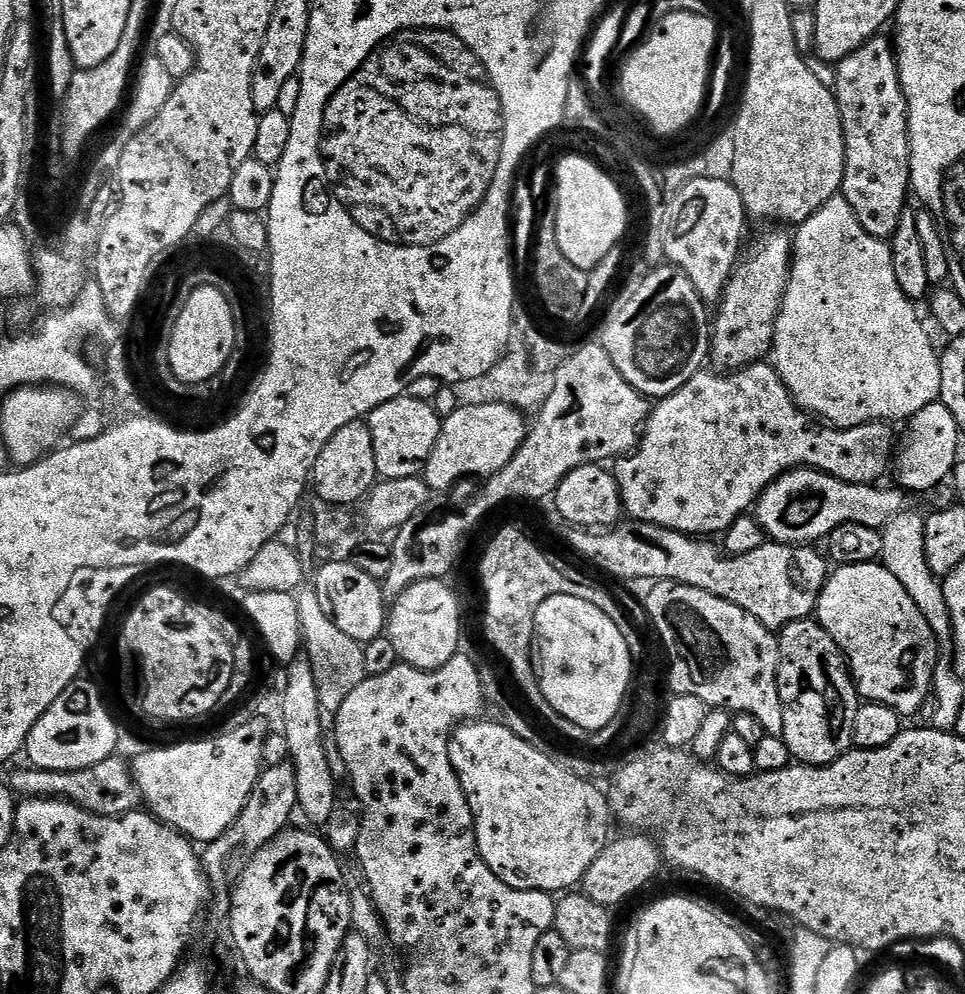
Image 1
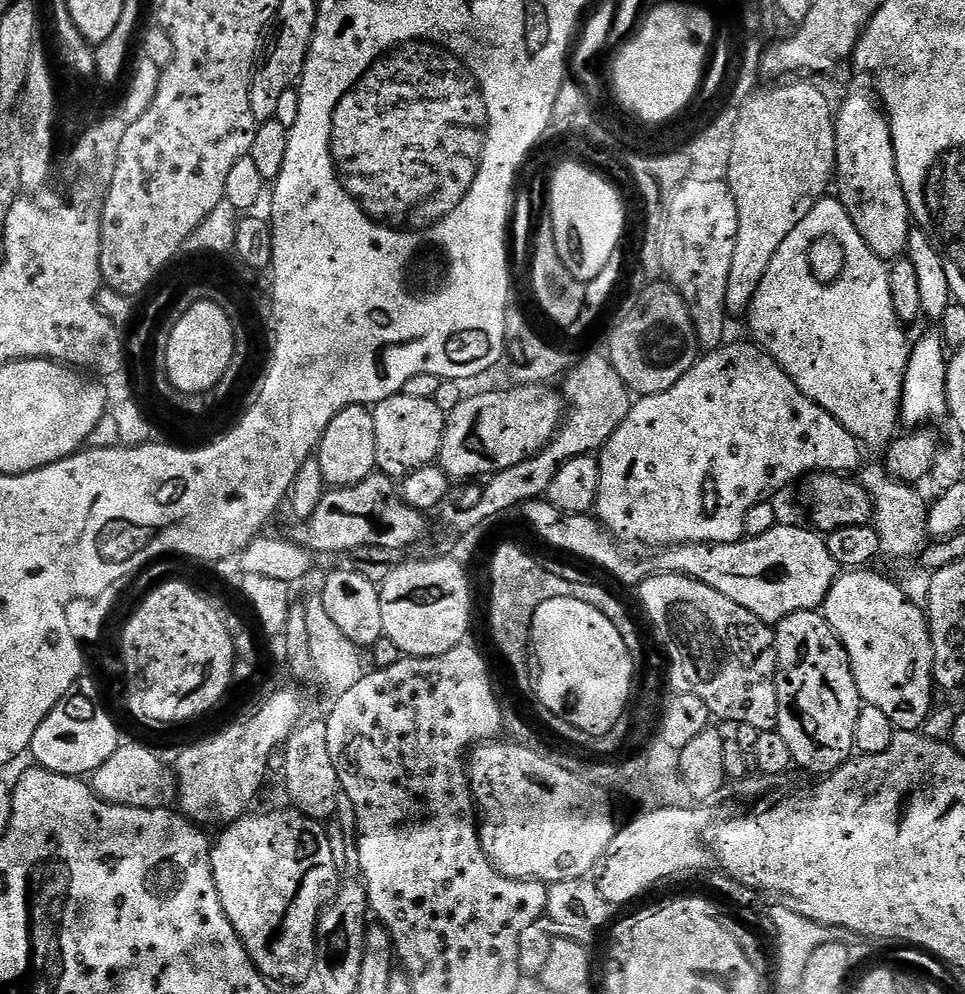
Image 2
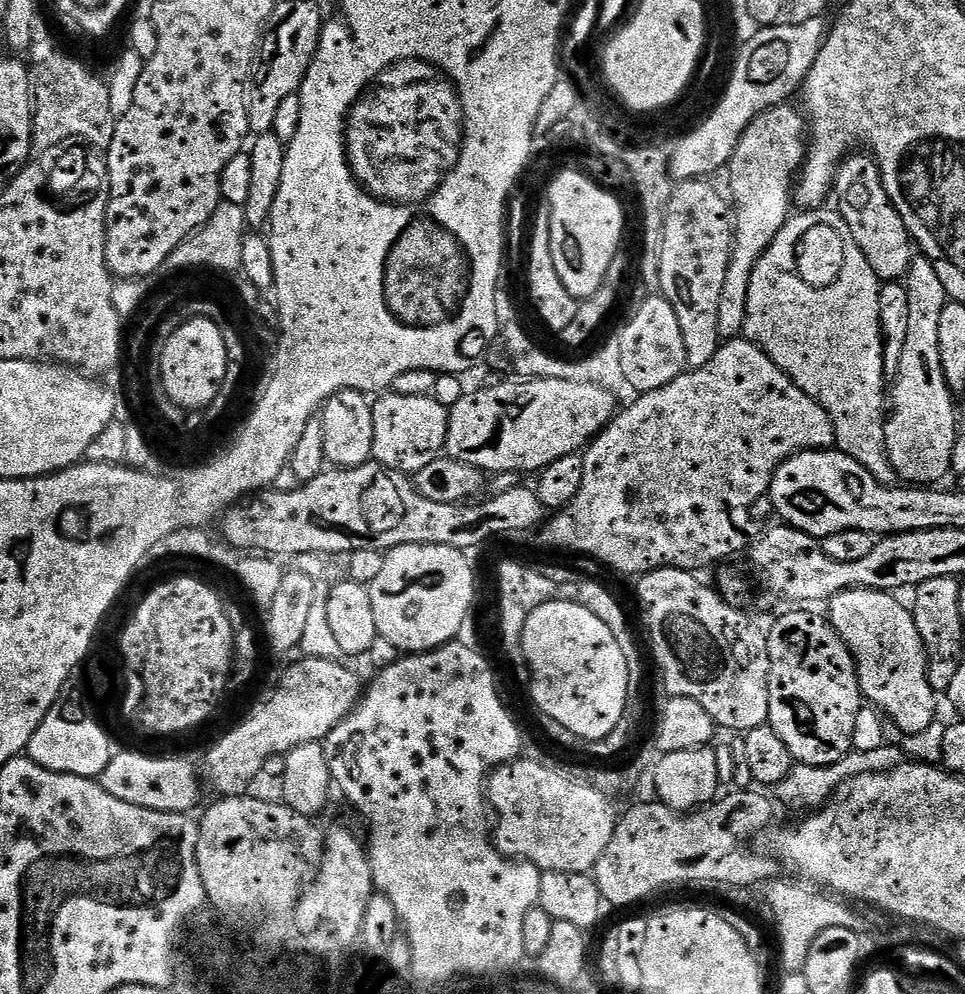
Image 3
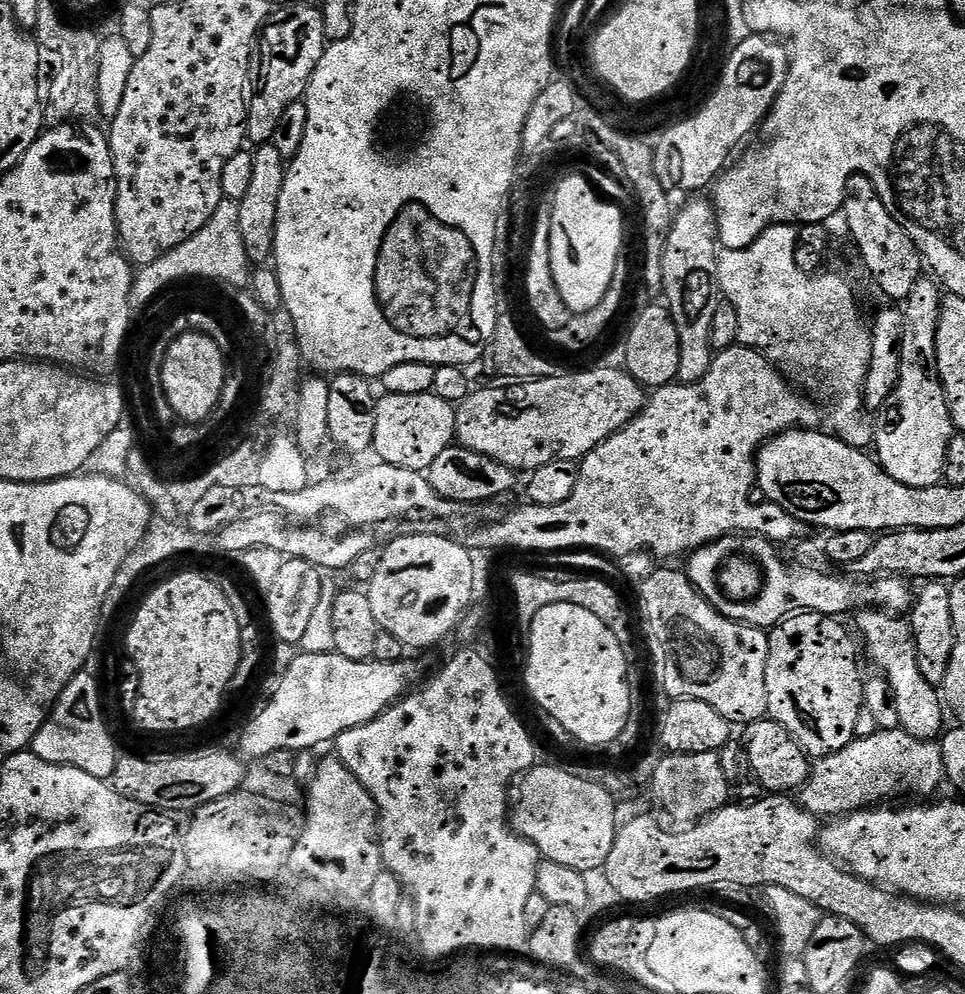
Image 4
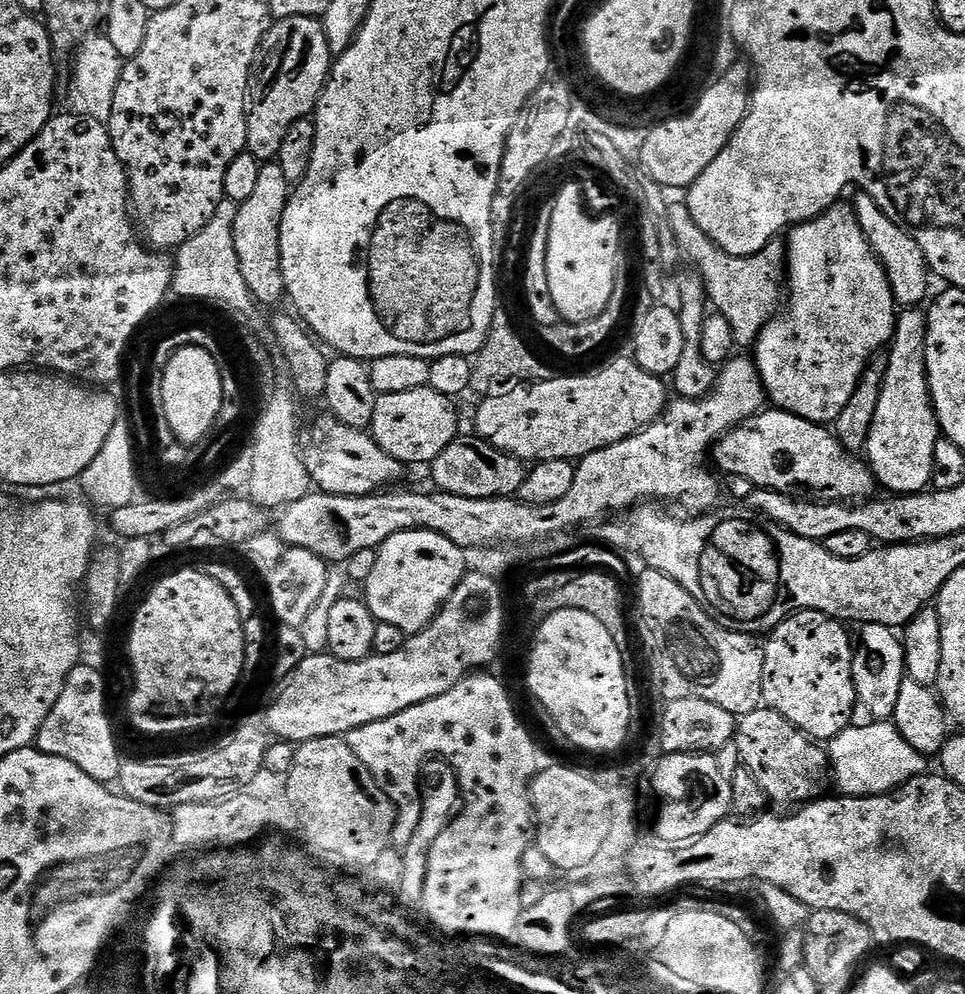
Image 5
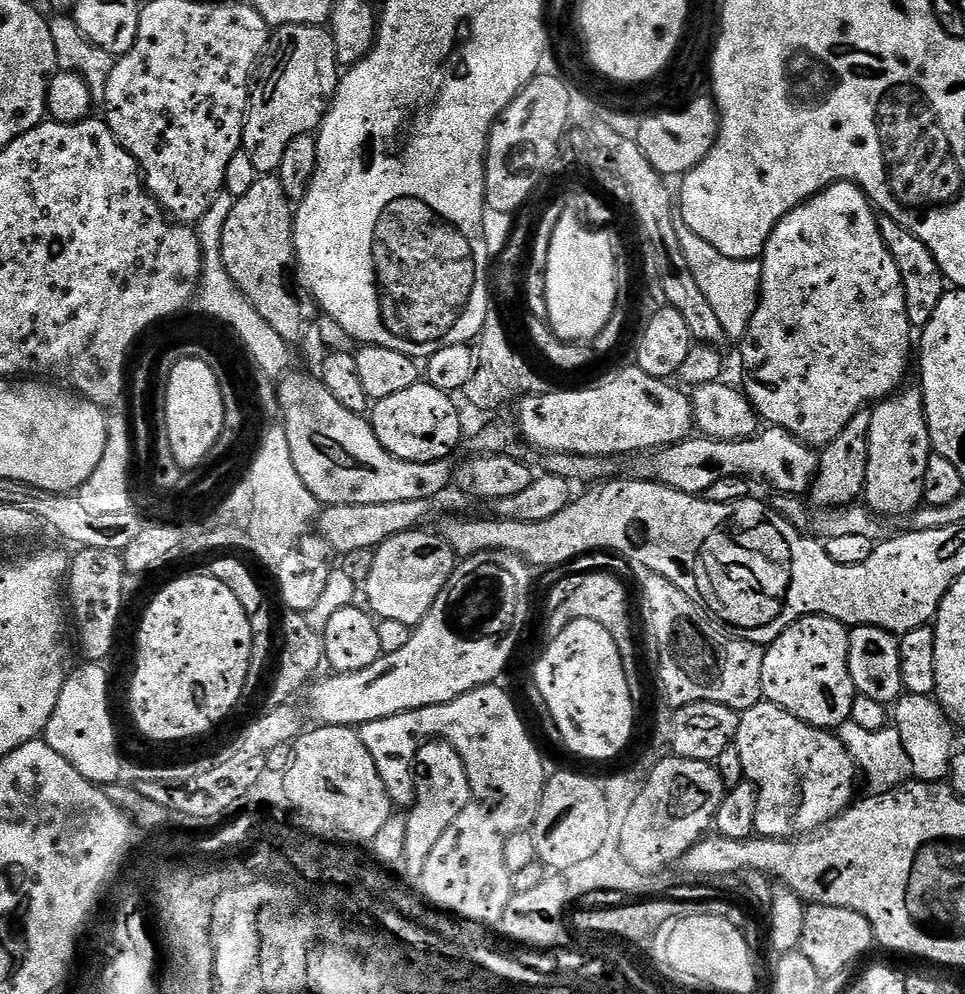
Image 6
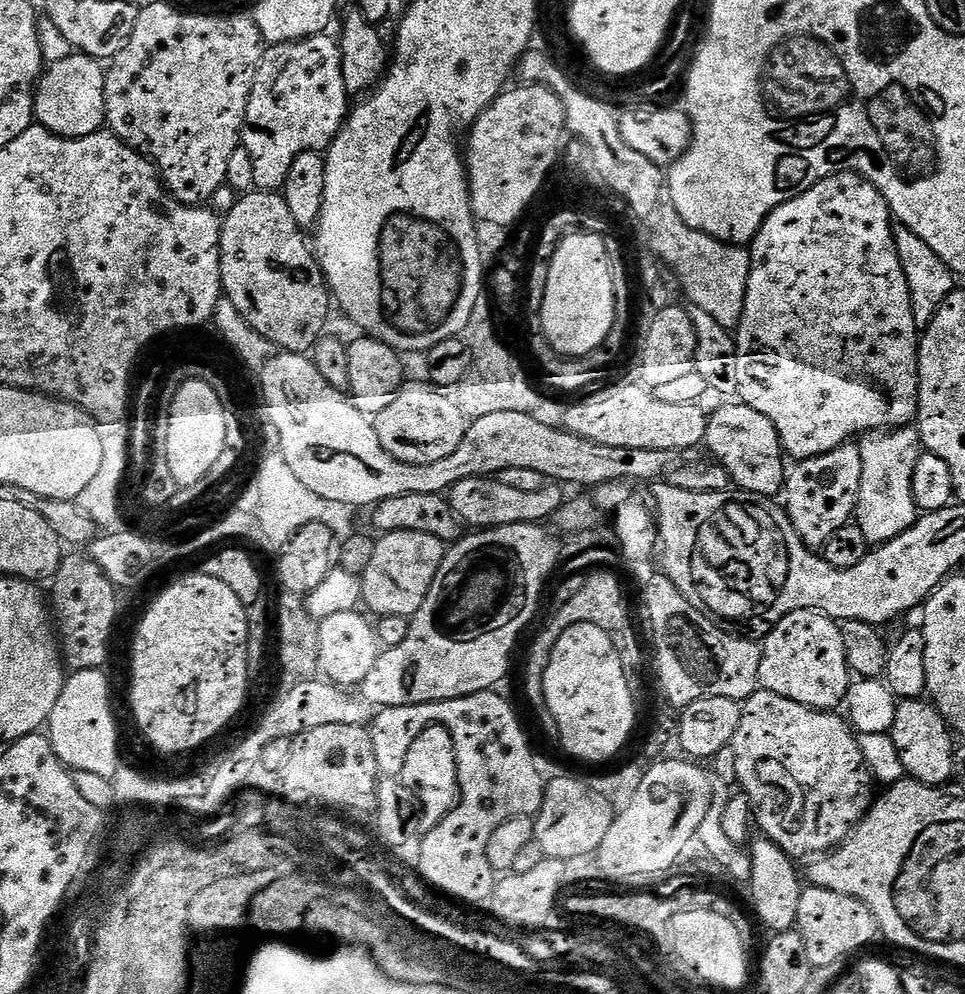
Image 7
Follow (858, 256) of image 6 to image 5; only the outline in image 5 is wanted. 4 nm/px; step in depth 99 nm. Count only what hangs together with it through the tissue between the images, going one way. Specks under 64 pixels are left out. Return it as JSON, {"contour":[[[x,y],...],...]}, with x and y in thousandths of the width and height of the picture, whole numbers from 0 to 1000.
{"contour":[[[867,203],[864,208],[858,209],[851,217],[846,217],[833,225],[826,225],[824,229],[816,234],[815,309],[807,316],[800,319],[800,323],[792,329],[790,336],[784,340],[781,347],[783,371],[792,389],[793,399],[798,403],[799,409],[808,410],[811,414],[818,414],[827,421],[833,421],[835,425],[844,425],[855,429],[865,428],[866,422],[873,416],[873,412],[877,412],[877,404],[881,404],[881,400],[884,399],[885,392],[889,388],[895,373],[898,372],[905,362],[909,361],[923,347],[924,338],[928,335],[928,320],[931,317],[928,301],[924,295],[918,272],[911,260],[906,256],[897,235],[893,235],[893,227],[889,227],[886,208],[882,204],[875,204]]]}

